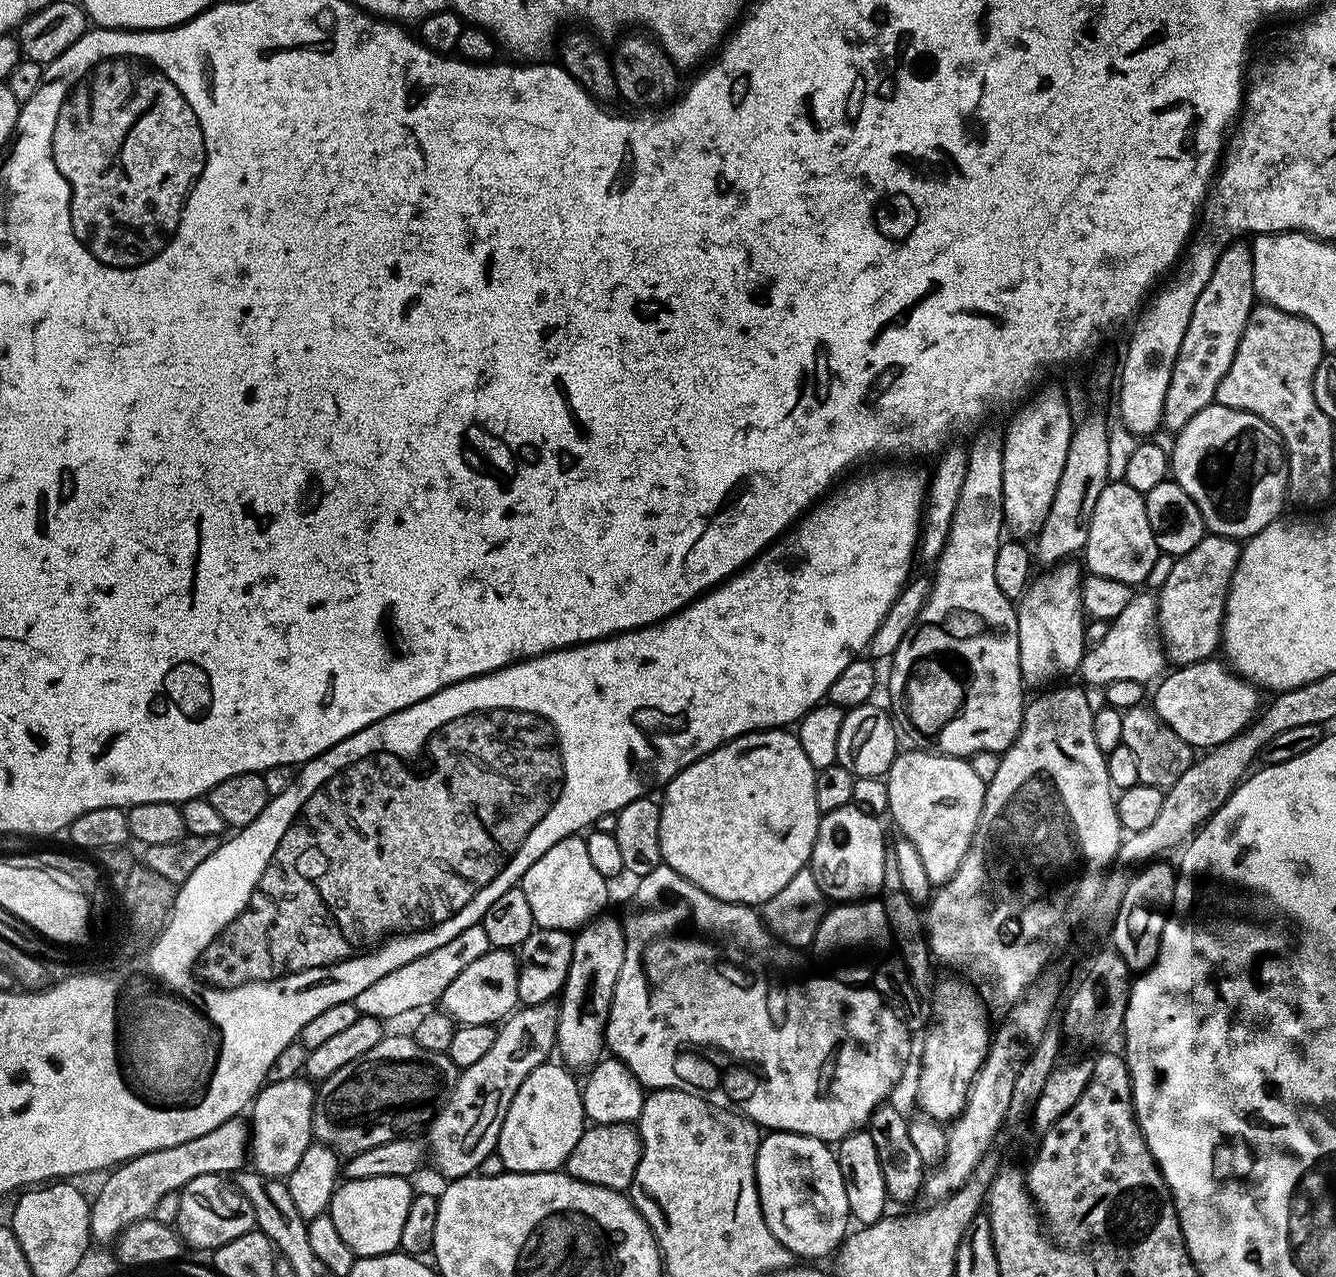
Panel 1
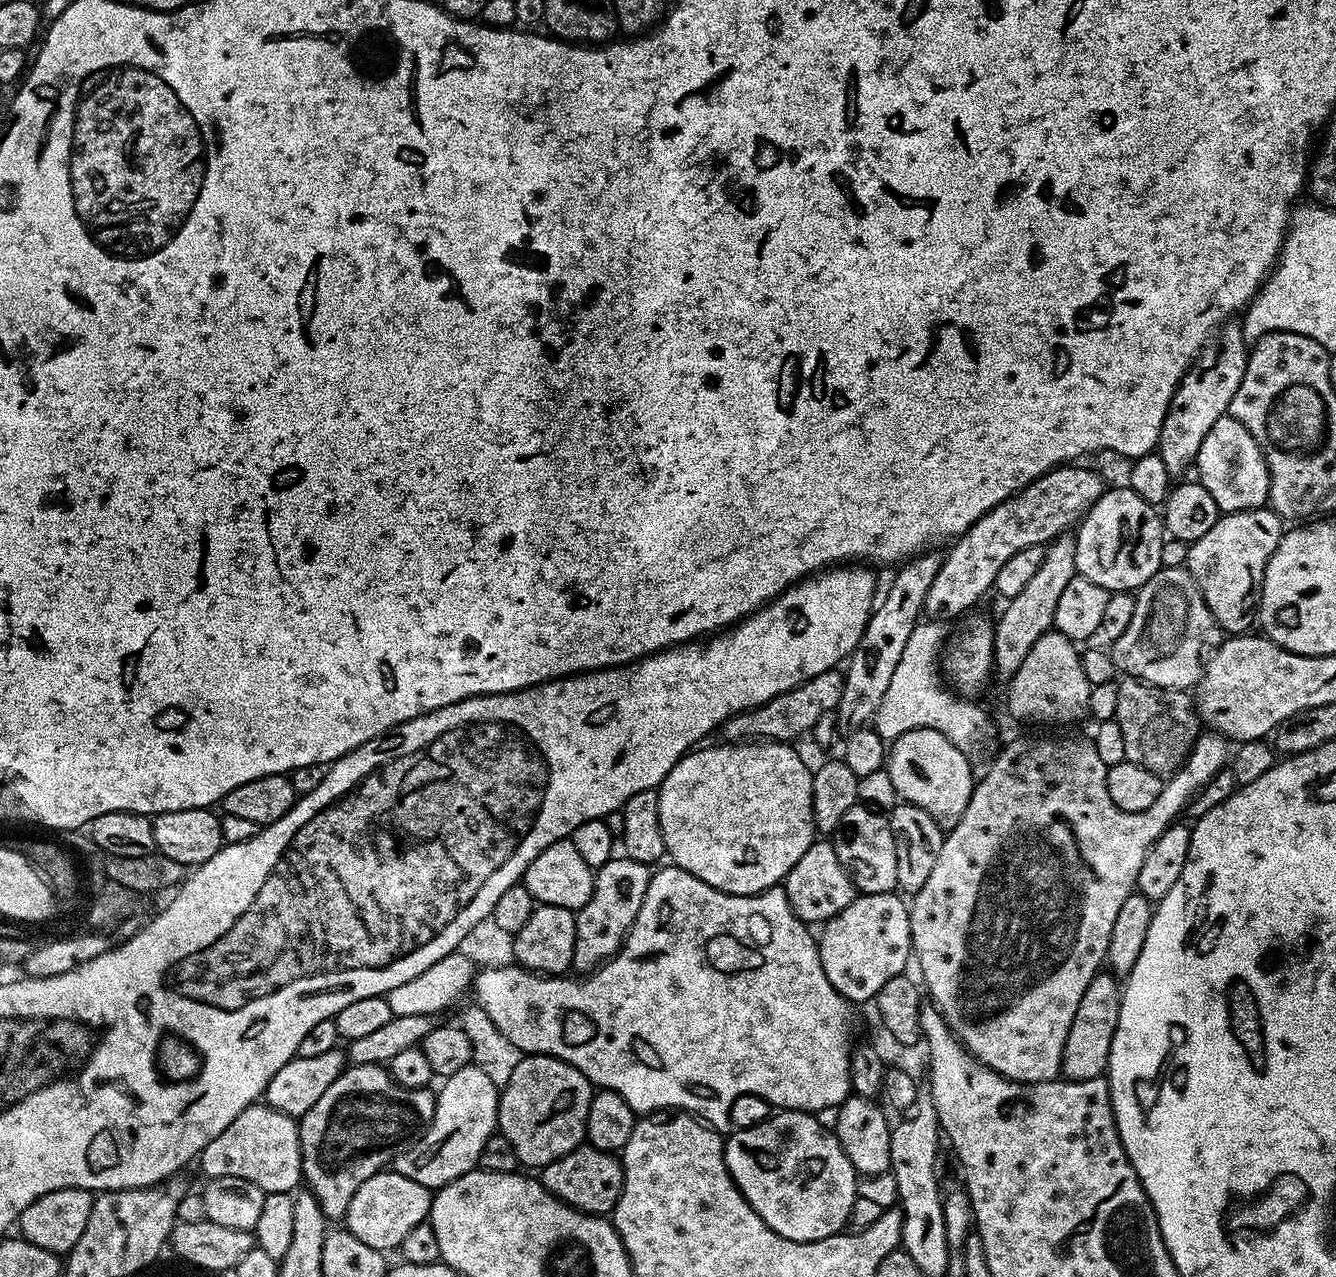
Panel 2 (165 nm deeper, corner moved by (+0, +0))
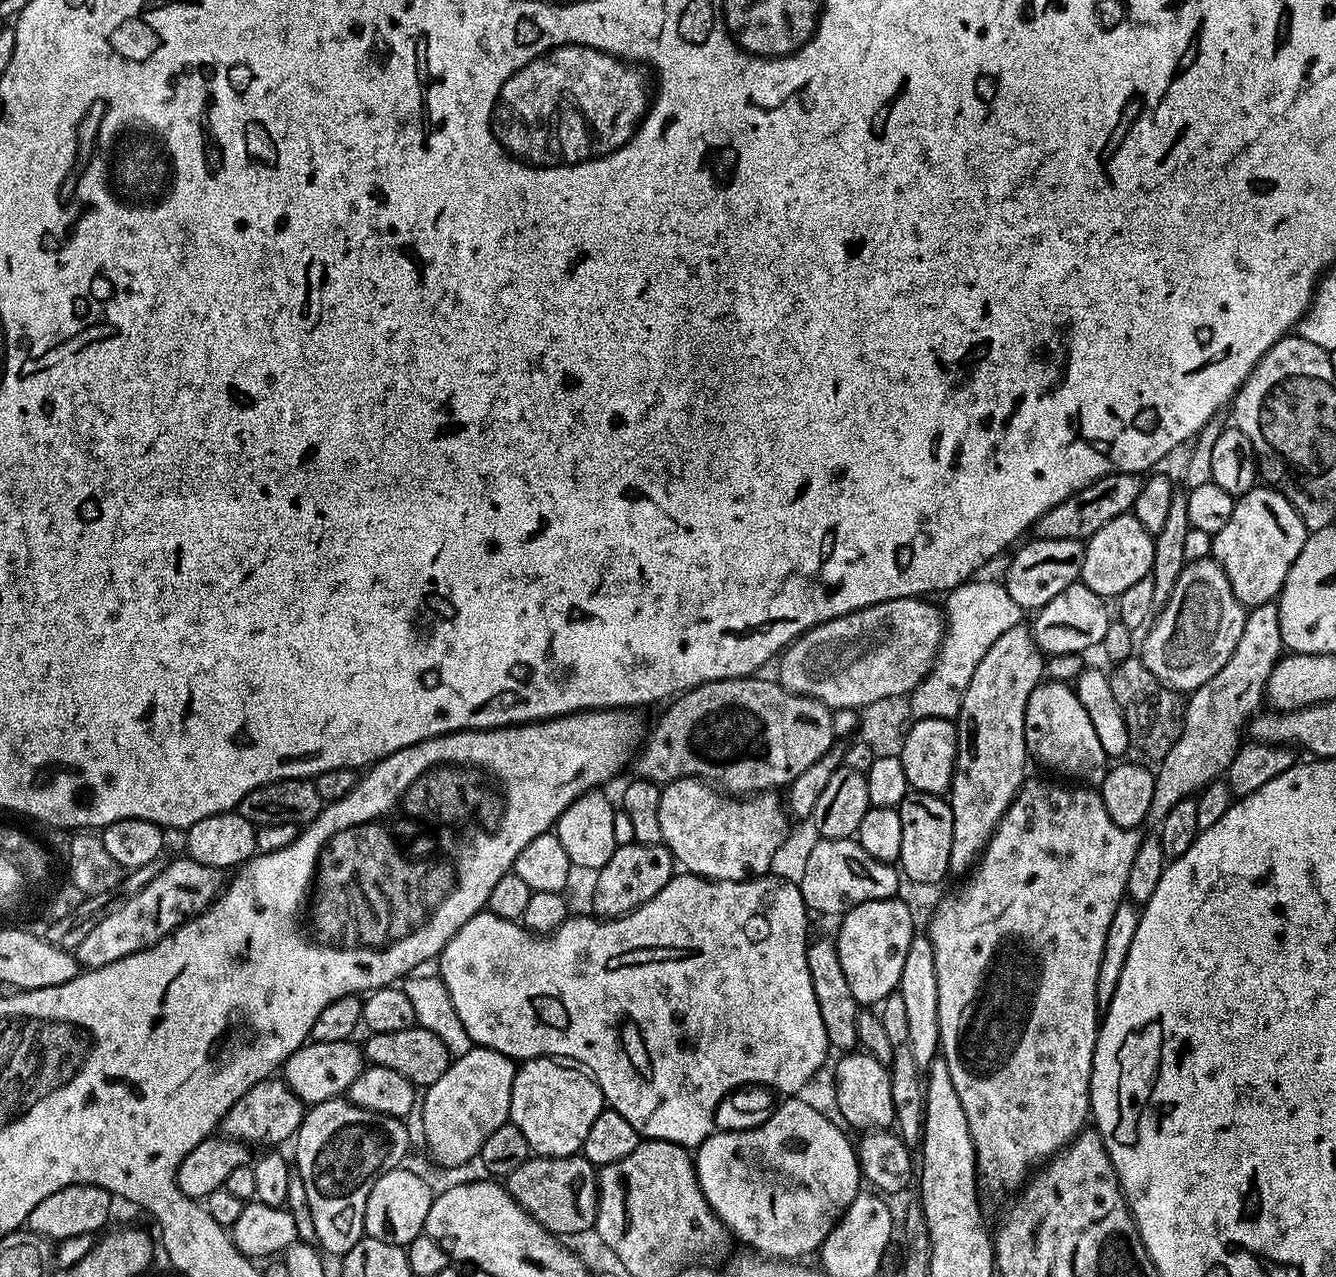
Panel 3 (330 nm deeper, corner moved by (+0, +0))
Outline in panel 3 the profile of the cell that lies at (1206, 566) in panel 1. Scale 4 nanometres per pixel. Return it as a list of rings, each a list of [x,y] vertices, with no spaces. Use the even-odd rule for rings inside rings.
[[[1254,486],[1236,500],[1226,526],[1214,533],[1211,559],[1222,566],[1234,598],[1238,598],[1238,602],[1244,605],[1245,609],[1251,610],[1263,604],[1271,604],[1279,597],[1286,582],[1286,574],[1290,572],[1294,558],[1302,554],[1302,546],[1308,541],[1309,535],[1310,529],[1304,525],[1298,510],[1294,510],[1294,506],[1284,495],[1274,488]]]

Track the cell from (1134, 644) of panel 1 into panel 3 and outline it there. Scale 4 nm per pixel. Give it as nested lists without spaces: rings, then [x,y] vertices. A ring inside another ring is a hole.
[[[1209,558],[1207,560],[1194,560],[1185,563],[1182,574],[1178,574],[1178,582],[1174,582],[1174,588],[1170,590],[1170,596],[1166,598],[1164,605],[1155,613],[1151,623],[1147,625],[1146,631],[1143,633],[1143,635],[1145,634],[1144,641],[1141,644],[1139,641],[1138,658],[1146,666],[1146,670],[1150,670],[1150,674],[1157,676],[1163,684],[1167,684],[1169,688],[1175,690],[1177,693],[1191,694],[1206,682],[1210,682],[1210,678],[1214,678],[1214,674],[1218,674],[1218,670],[1222,670],[1222,666],[1226,666],[1230,654],[1234,654],[1234,646],[1238,646],[1238,638],[1242,638],[1242,626],[1244,625],[1245,615],[1246,609],[1244,605],[1238,602],[1238,598],[1234,598],[1230,582],[1226,578],[1226,574],[1218,561]]]

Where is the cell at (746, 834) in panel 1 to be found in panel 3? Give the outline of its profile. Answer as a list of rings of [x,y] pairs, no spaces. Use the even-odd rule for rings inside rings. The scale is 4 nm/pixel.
[[[689,778],[687,780],[673,780],[671,784],[663,785],[660,794],[660,805],[658,806],[658,823],[662,826],[662,843],[664,847],[672,851],[672,859],[677,865],[680,864],[685,873],[693,876],[703,876],[705,880],[750,880],[757,876],[762,876],[773,871],[772,863],[776,860],[776,855],[780,852],[780,847],[784,844],[784,839],[788,836],[789,813],[785,805],[776,794],[752,794],[747,798],[729,798],[719,791],[713,790],[705,781]]]

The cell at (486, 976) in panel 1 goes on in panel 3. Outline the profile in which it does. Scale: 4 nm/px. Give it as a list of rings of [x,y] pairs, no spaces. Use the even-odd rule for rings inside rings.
[[[352,1040],[342,1042],[311,1042],[301,1043],[282,1065],[282,1079],[288,1089],[306,1106],[321,1104],[327,1100],[343,1097],[348,1088],[362,1074],[366,1061],[361,1045]]]

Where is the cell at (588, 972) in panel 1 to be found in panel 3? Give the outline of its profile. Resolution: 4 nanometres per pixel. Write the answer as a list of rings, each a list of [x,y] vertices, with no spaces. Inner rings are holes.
[[[622,844],[616,852],[595,873],[596,885],[592,888],[591,911],[600,918],[615,918],[626,916],[629,912],[640,908],[654,894],[658,894],[672,881],[674,861],[672,851],[659,844]],[[673,868],[673,869],[672,869]]]

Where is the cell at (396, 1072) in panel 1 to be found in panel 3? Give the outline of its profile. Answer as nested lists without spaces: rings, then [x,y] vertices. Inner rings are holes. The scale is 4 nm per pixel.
[[[347,1098],[314,1104],[305,1111],[304,1121],[301,1122],[294,1137],[294,1172],[298,1177],[299,1187],[300,1184],[304,1187],[304,1196],[308,1199],[308,1212],[312,1215],[312,1228],[316,1231],[315,1243],[329,1257],[332,1255],[343,1258],[365,1236],[366,1198],[370,1198],[374,1182],[378,1182],[382,1174],[405,1163],[404,1155],[408,1152],[408,1128],[404,1124],[407,1123],[401,1117],[366,1110]]]

